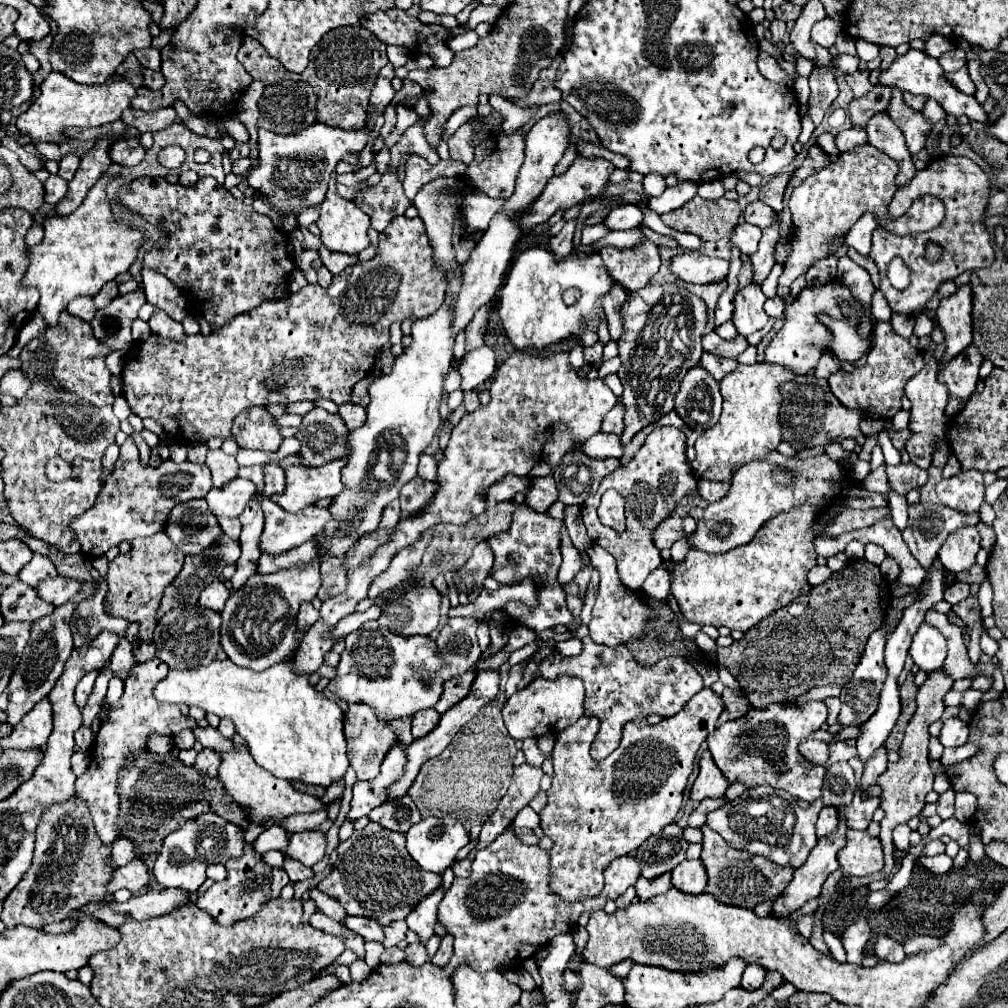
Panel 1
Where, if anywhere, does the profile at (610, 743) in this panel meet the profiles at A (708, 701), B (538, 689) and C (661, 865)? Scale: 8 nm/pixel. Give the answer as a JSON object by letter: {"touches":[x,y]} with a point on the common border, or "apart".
{"A":{"touches":[598,731]},"B":{"touches":[576,677]},"C":"apart"}

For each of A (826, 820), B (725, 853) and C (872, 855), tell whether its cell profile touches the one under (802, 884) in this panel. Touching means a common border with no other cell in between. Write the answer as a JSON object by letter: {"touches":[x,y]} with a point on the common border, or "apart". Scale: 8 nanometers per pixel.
{"A":{"touches":[832,832]},"B":{"touches":[788,884]},"C":{"touches":[842,848]}}

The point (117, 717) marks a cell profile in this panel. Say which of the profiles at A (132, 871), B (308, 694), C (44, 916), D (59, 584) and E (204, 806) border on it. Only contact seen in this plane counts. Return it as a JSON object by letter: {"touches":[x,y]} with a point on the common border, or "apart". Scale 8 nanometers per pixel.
{"A":"apart","B":{"touches":[156,698]},"C":{"touches":[92,822]},"D":"apart","E":{"touches":[118,792]}}

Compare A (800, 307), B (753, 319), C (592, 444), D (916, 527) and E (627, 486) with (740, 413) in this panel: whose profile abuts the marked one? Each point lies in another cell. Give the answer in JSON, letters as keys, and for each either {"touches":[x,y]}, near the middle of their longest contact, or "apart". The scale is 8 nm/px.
{"A":{"touches":[782,366]},"B":"apart","C":"apart","D":"apart","E":{"touches":[692,472]}}

